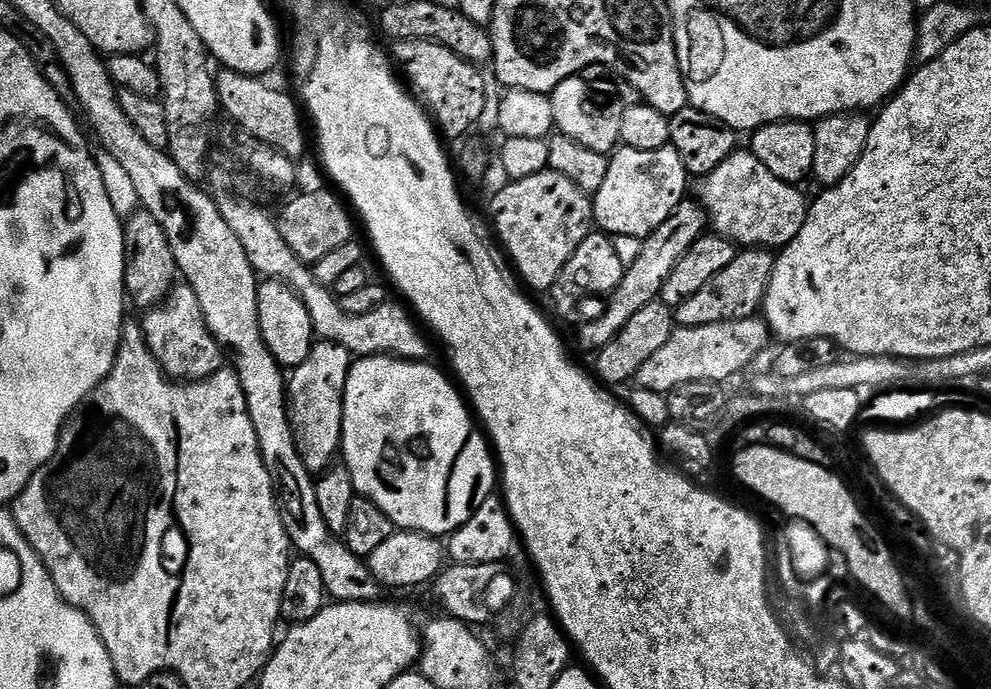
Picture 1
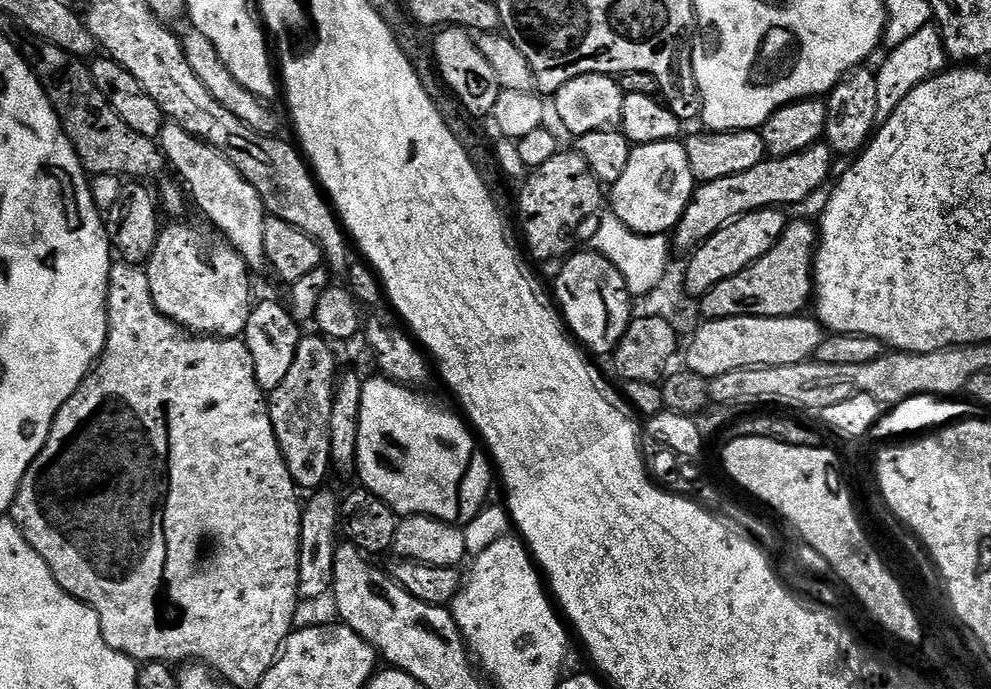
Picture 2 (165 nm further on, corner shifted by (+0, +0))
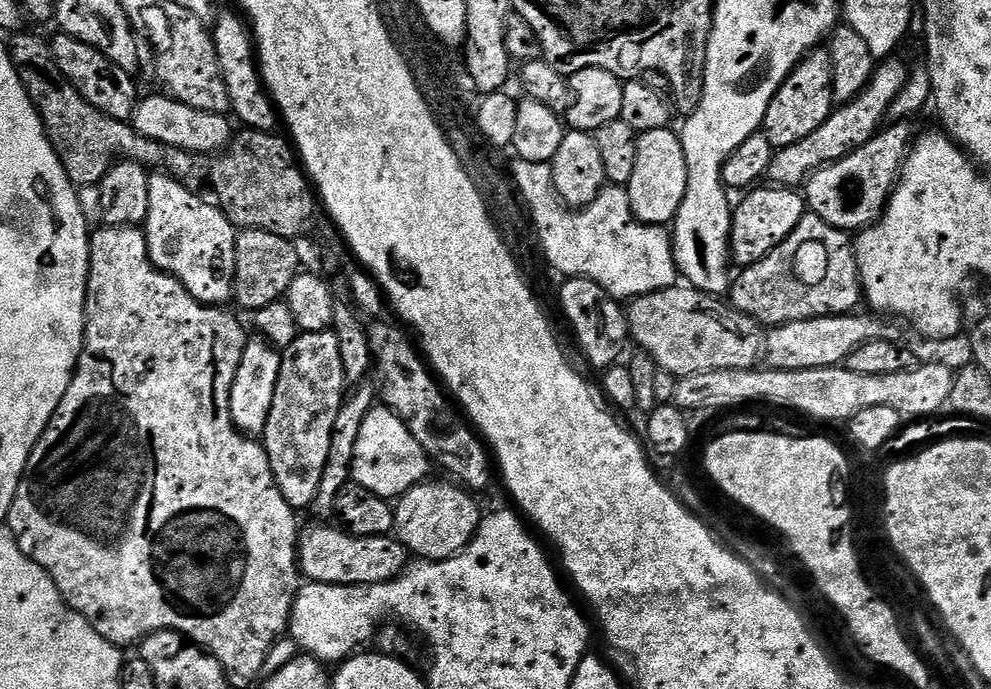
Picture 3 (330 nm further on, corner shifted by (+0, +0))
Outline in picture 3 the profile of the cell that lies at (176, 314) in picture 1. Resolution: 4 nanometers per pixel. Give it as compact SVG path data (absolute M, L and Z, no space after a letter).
M152 174L148 177L149 186L149 200L150 210L146 214L144 223L142 225L142 231L146 242L148 243L148 256L152 259L152 264L159 272L164 272L168 276L173 276L178 283L196 299L199 304L210 304L213 306L224 306L227 305L227 300L233 299L234 293L232 291L232 283L236 277L236 237L238 235L237 229L233 228L230 221L226 219L223 214L223 210L219 208L215 203L207 204L206 201L201 197L202 195L195 192L191 192L186 186L182 186L174 177L167 174Z

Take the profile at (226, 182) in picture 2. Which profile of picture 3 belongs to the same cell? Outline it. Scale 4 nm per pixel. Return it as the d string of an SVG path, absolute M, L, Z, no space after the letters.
M167 94L159 95L148 96L145 100L143 97L137 103L130 123L138 135L169 144L171 148L180 148L184 152L194 153L212 154L217 150L224 150L232 143L233 121L228 116L194 110L194 106L186 106L181 100L174 100Z

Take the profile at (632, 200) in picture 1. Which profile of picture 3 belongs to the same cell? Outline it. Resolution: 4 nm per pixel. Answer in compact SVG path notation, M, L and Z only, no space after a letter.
M671 127L639 133L638 162L634 162L634 175L626 186L630 206L643 224L668 226L673 223L682 206L688 185L686 154L679 135Z

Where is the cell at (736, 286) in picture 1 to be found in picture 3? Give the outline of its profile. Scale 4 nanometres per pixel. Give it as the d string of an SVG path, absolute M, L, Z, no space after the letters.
M805 214L798 226L794 226L792 233L777 248L770 250L766 258L741 267L739 271L730 284L731 307L761 326L789 324L823 316L843 316L851 313L855 309L852 307L862 300L856 250L849 233L841 232L840 229L822 222L822 218L811 214Z

